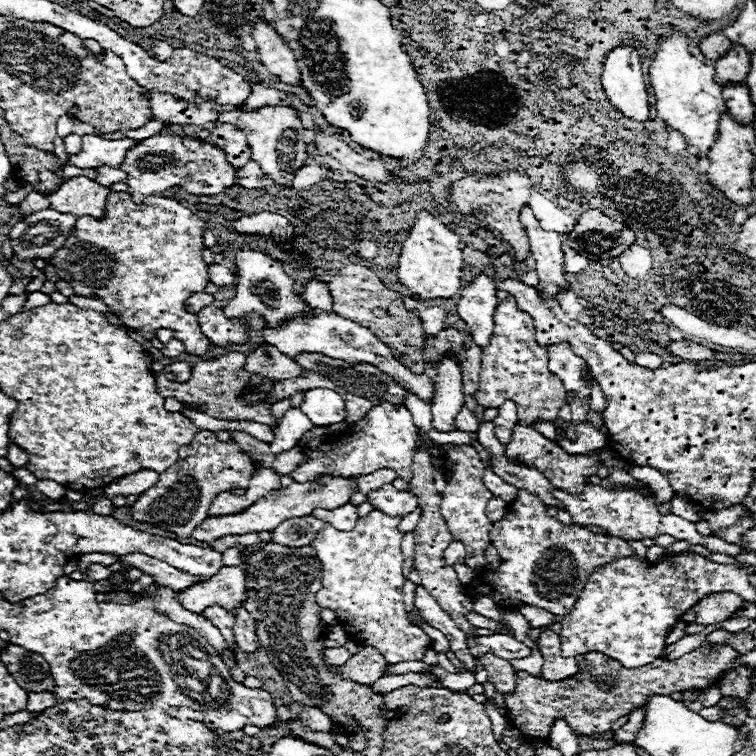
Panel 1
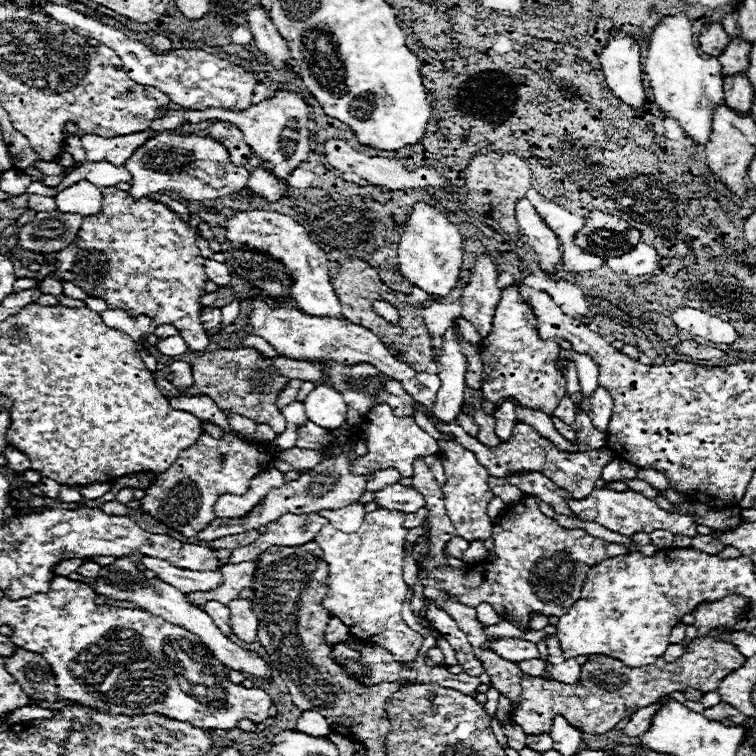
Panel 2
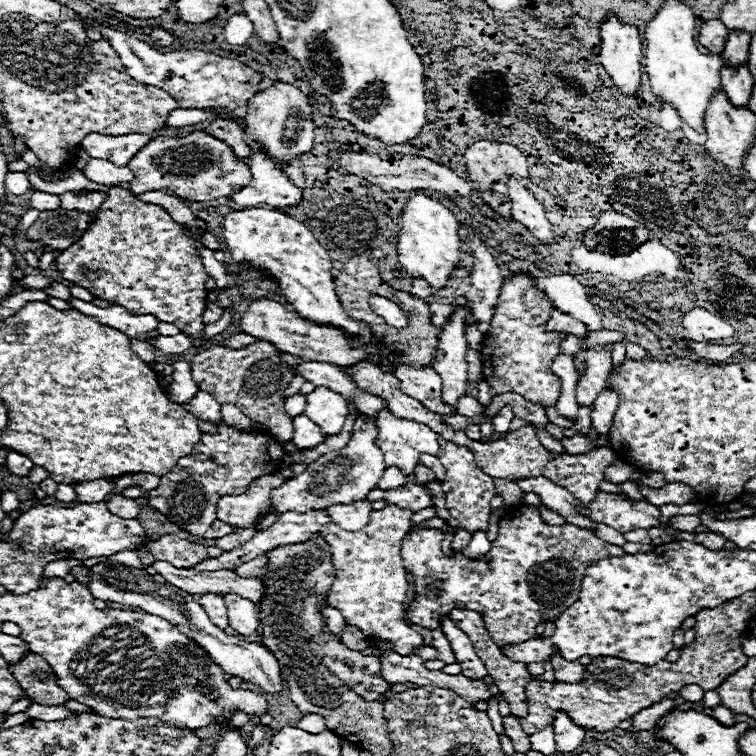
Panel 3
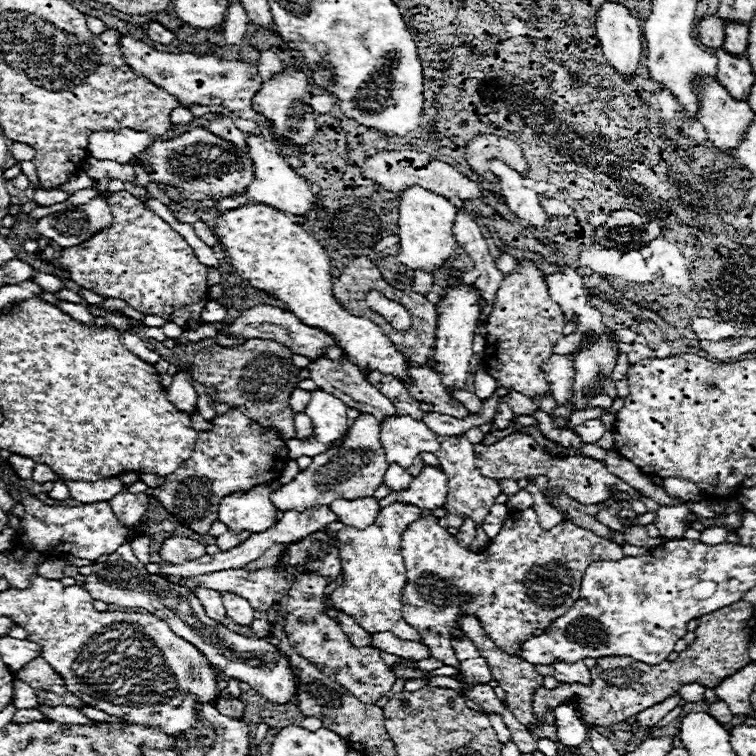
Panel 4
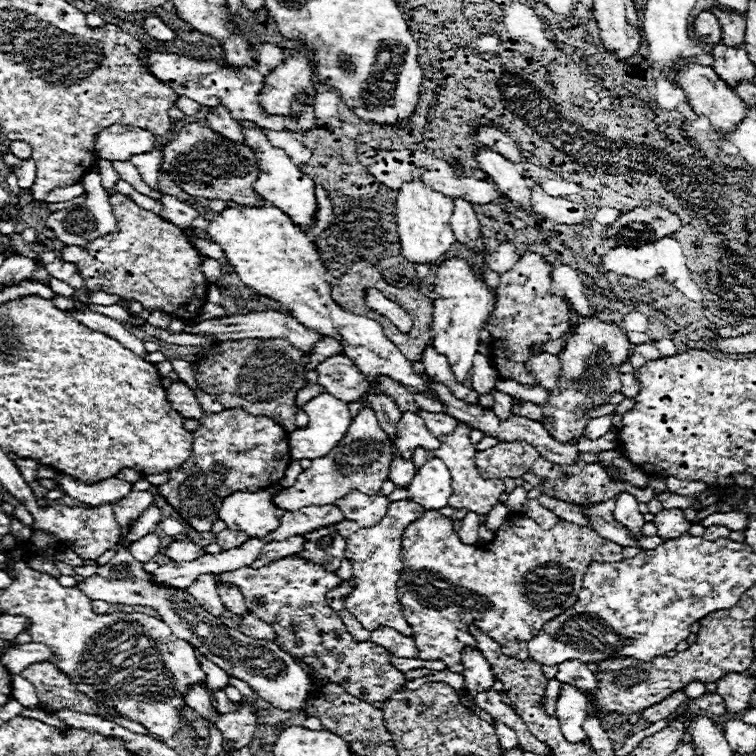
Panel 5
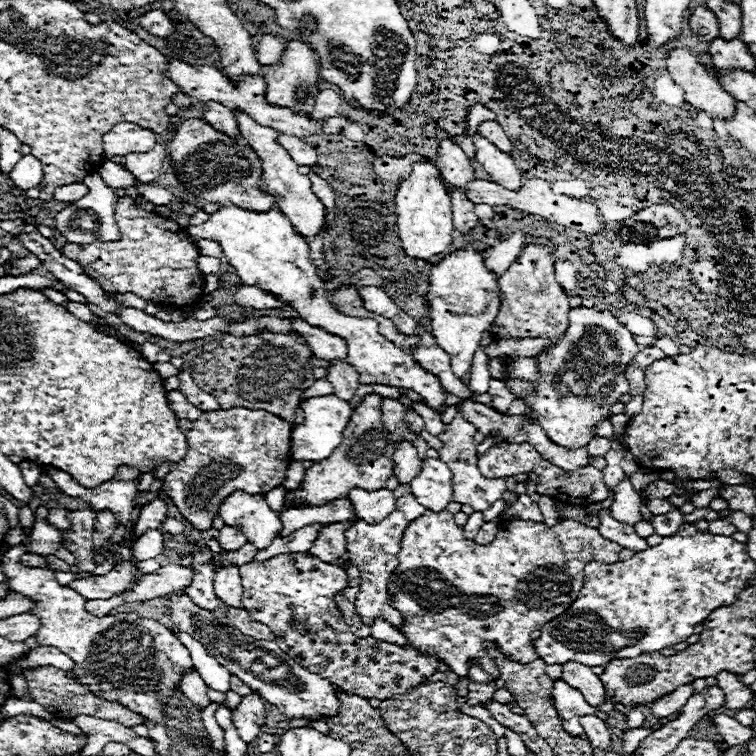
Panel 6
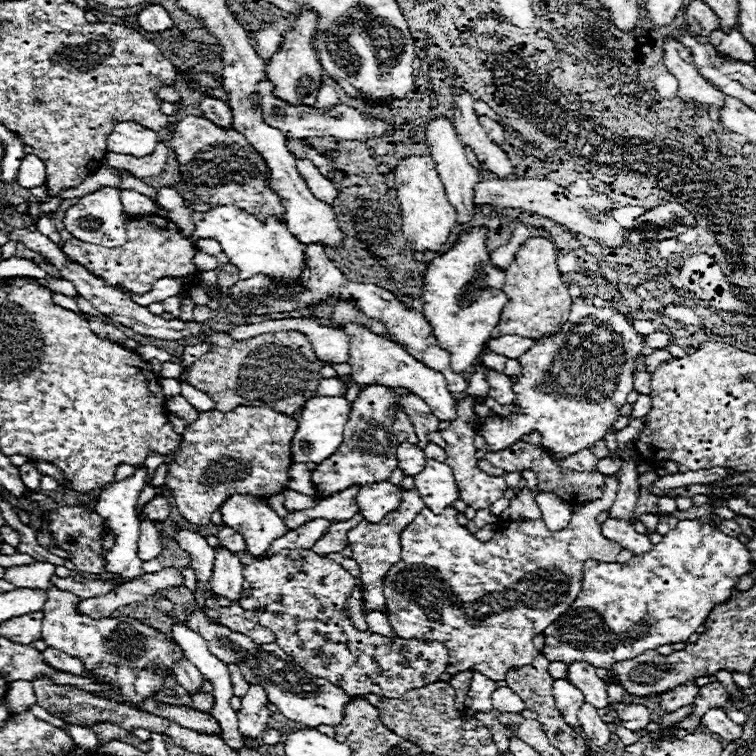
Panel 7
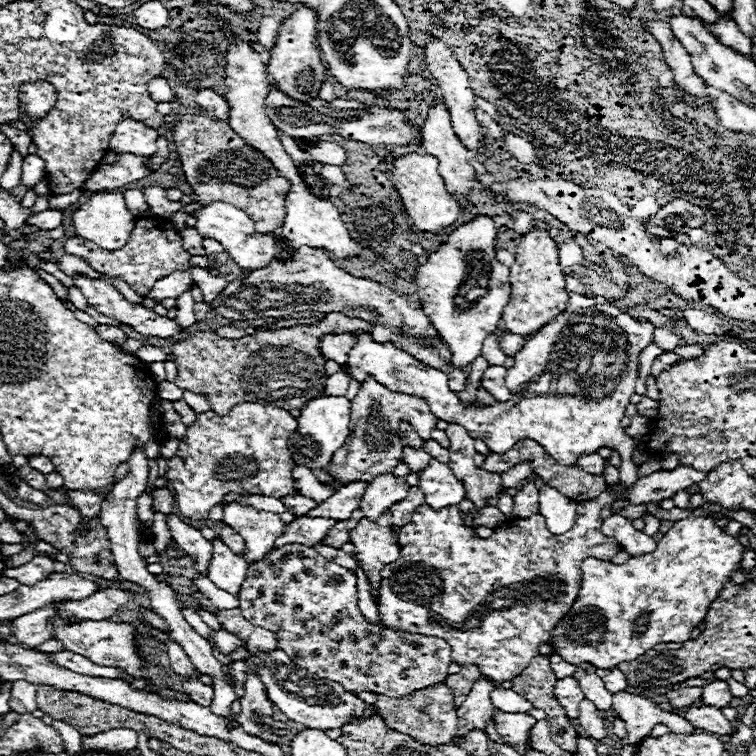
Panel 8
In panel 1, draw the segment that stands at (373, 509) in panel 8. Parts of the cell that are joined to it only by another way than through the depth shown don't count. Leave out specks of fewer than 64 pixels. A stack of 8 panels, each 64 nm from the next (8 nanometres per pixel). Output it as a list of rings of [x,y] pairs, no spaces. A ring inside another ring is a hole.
[[[344,504],[340,508],[336,508],[336,510],[316,508],[316,512],[312,512],[312,516],[320,518],[320,520],[332,524],[336,530],[344,530],[344,532],[352,530],[356,526],[358,518],[360,518],[358,512],[356,512],[356,506],[352,506],[352,504]]]

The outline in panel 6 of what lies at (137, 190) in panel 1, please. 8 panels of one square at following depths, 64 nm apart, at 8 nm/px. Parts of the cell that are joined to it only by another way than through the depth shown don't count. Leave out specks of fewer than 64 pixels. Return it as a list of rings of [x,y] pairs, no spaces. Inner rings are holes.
[[[188,118],[180,124],[168,148],[178,180],[196,198],[220,204],[234,204],[254,212],[270,212],[272,208],[276,208],[276,198],[258,188],[262,178],[262,162],[250,148],[248,140],[244,140],[242,136],[226,136],[212,128],[206,120]]]

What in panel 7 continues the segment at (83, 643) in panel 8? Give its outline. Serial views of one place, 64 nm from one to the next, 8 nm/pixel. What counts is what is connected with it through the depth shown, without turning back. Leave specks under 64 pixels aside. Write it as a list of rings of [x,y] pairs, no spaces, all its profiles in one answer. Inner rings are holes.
[[[36,560],[26,566],[6,568],[6,574],[4,574],[4,578],[12,580],[16,588],[32,588],[32,590],[40,588],[48,592],[48,600],[42,608],[44,612],[42,640],[52,648],[58,648],[70,656],[82,658],[86,668],[90,670],[88,676],[92,676],[96,682],[118,684],[122,694],[130,702],[140,702],[144,698],[154,696],[162,686],[162,676],[158,676],[156,672],[174,668],[174,662],[180,660],[182,656],[180,646],[136,618],[94,620],[90,616],[80,616],[76,612],[76,604],[80,602],[80,598],[50,586],[50,576],[54,574],[54,568],[56,566],[50,562]]]

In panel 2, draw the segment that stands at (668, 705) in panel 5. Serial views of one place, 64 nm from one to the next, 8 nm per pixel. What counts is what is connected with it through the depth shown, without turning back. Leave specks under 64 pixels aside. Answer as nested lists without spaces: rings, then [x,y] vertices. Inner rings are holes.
[[[656,702],[656,704],[650,704],[650,706],[646,706],[646,708],[640,708],[638,712],[634,712],[634,714],[630,716],[628,726],[624,728],[624,734],[626,734],[626,736],[640,736],[640,734],[644,734],[644,732],[650,728],[656,710],[660,710],[660,704],[658,704],[658,702]]]

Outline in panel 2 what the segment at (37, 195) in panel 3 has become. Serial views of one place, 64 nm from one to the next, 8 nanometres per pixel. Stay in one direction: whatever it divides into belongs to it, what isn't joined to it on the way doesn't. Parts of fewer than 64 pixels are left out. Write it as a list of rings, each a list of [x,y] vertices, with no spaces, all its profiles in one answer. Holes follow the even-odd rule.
[[[30,194],[30,198],[28,198],[28,210],[34,210],[34,212],[50,212],[50,210],[56,210],[56,202],[54,202],[52,196]]]

